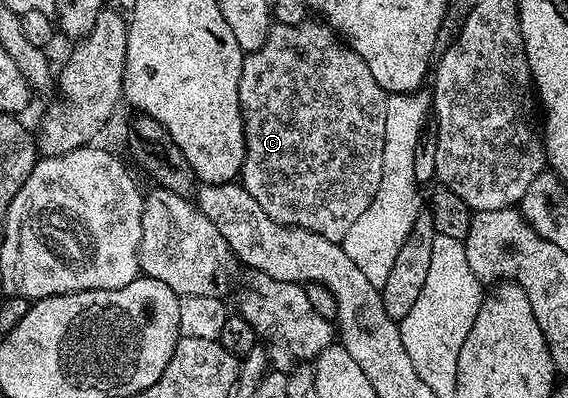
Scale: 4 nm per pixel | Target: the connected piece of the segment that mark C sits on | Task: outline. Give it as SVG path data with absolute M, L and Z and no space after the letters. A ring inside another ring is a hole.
M306 20L303 24L273 24L262 47L245 55L243 72L239 76L239 104L245 121L245 159L241 165L239 182L247 192L251 192L251 196L255 196L255 200L259 200L259 208L263 208L263 212L267 212L267 216L277 222L282 222L285 226L298 226L319 236L327 236L327 240L332 242L340 242L347 236L347 228L351 228L351 224L361 222L363 212L367 212L367 204L371 204L371 200L375 200L375 192L379 192L379 180L383 180L387 95L379 80L371 76L371 68L363 64L363 60L354 50L328 25L313 21Z

